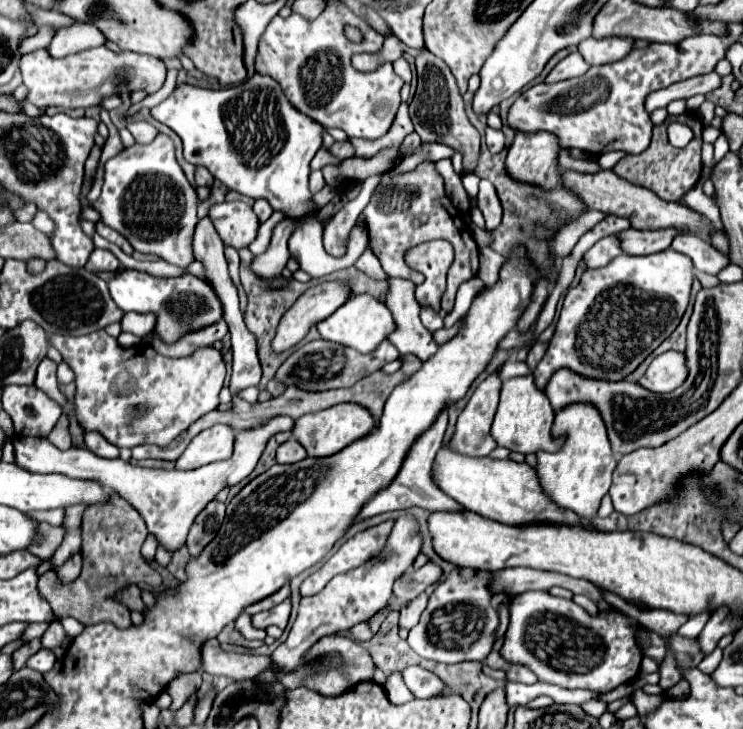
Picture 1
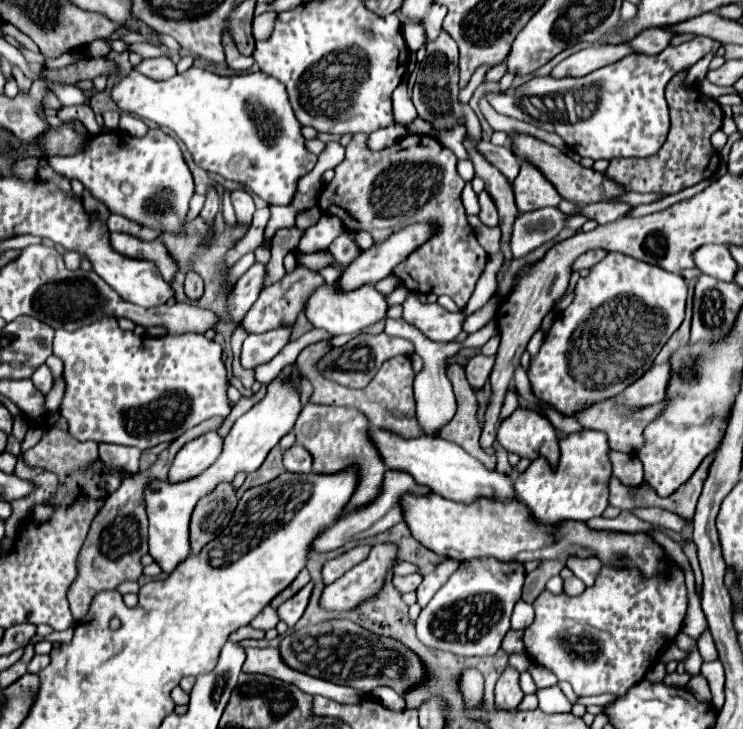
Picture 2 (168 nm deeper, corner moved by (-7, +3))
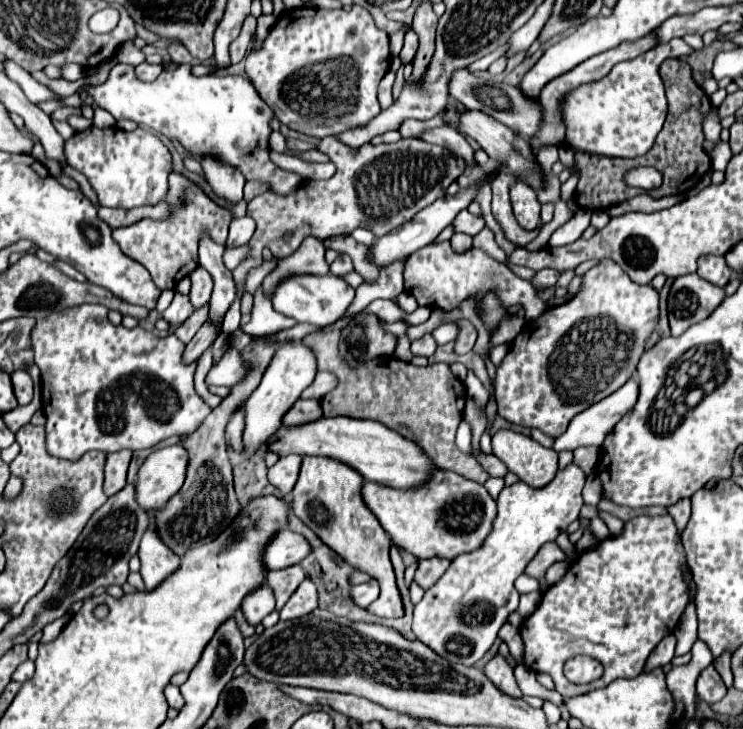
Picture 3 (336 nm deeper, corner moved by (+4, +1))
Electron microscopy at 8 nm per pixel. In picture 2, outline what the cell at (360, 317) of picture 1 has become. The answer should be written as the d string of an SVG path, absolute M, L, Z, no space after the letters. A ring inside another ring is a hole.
M332 285L318 287L308 303L306 303L306 317L318 329L326 329L330 335L356 335L364 329L376 325L378 321L386 319L388 303L386 297L380 295L372 285L364 285L352 293L338 293Z

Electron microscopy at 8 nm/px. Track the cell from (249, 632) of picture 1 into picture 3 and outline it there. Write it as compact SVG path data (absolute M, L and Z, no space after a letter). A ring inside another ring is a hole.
M263 581L257 589L253 589L245 599L243 599L243 613L249 621L249 625L261 623L265 615L269 615L275 609L275 597L273 589L269 587L267 581Z

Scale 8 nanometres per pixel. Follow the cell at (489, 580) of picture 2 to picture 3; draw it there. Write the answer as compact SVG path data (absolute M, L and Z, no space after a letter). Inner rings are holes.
M571 463L543 489L529 489L523 481L505 487L497 497L497 517L483 545L455 557L443 577L429 587L415 605L415 637L439 657L453 663L467 667L477 663L497 639L501 625L519 605L519 593L513 581L525 571L543 543L555 541L557 535L579 517L579 509L583 507L583 485L585 473Z

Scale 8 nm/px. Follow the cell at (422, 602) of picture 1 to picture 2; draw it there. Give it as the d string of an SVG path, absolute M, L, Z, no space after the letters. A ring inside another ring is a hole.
M446 559L444 563L440 563L440 565L436 567L434 573L426 575L424 581L420 583L420 587L416 589L416 603L418 603L420 607L424 607L424 605L436 595L436 591L450 579L450 575L458 569L458 565L460 565L460 561L456 561L456 559Z

